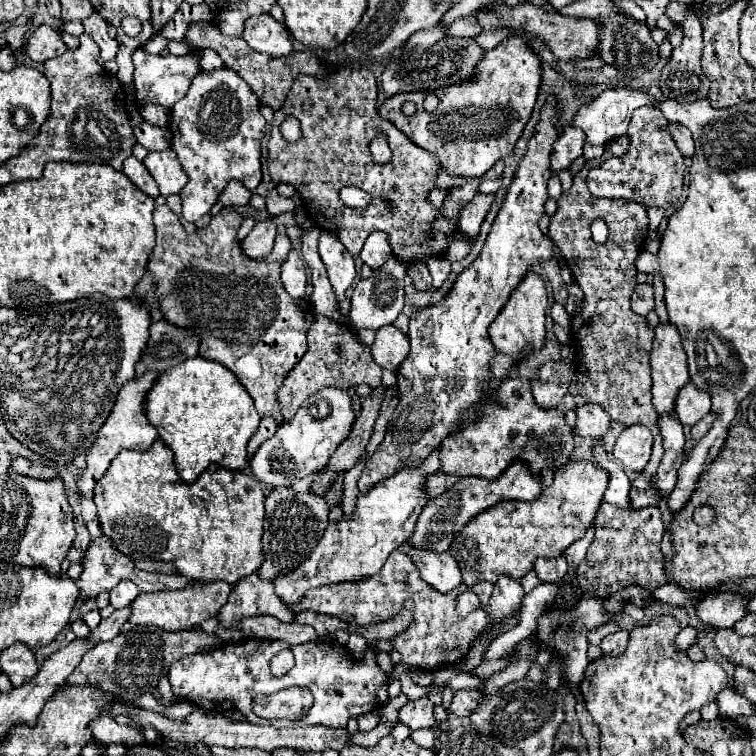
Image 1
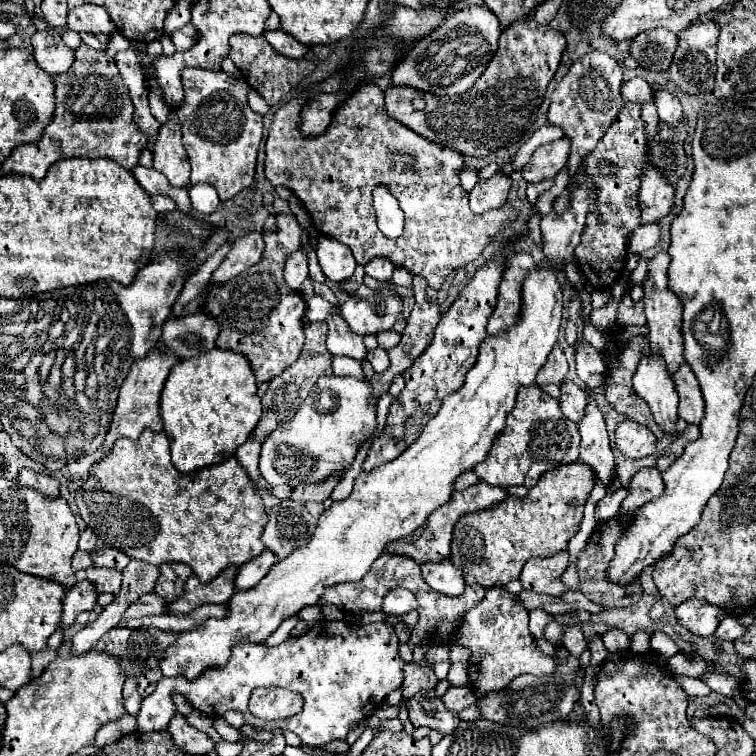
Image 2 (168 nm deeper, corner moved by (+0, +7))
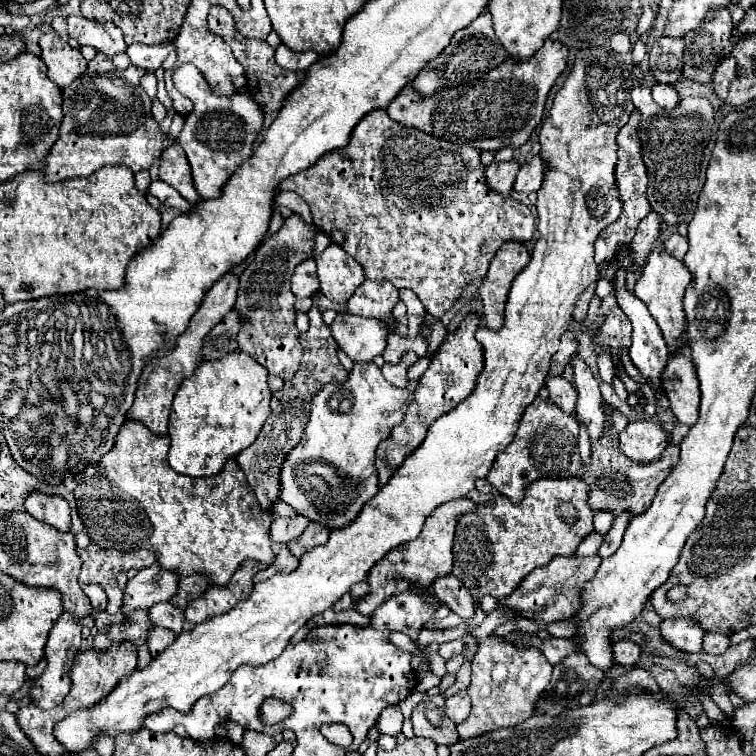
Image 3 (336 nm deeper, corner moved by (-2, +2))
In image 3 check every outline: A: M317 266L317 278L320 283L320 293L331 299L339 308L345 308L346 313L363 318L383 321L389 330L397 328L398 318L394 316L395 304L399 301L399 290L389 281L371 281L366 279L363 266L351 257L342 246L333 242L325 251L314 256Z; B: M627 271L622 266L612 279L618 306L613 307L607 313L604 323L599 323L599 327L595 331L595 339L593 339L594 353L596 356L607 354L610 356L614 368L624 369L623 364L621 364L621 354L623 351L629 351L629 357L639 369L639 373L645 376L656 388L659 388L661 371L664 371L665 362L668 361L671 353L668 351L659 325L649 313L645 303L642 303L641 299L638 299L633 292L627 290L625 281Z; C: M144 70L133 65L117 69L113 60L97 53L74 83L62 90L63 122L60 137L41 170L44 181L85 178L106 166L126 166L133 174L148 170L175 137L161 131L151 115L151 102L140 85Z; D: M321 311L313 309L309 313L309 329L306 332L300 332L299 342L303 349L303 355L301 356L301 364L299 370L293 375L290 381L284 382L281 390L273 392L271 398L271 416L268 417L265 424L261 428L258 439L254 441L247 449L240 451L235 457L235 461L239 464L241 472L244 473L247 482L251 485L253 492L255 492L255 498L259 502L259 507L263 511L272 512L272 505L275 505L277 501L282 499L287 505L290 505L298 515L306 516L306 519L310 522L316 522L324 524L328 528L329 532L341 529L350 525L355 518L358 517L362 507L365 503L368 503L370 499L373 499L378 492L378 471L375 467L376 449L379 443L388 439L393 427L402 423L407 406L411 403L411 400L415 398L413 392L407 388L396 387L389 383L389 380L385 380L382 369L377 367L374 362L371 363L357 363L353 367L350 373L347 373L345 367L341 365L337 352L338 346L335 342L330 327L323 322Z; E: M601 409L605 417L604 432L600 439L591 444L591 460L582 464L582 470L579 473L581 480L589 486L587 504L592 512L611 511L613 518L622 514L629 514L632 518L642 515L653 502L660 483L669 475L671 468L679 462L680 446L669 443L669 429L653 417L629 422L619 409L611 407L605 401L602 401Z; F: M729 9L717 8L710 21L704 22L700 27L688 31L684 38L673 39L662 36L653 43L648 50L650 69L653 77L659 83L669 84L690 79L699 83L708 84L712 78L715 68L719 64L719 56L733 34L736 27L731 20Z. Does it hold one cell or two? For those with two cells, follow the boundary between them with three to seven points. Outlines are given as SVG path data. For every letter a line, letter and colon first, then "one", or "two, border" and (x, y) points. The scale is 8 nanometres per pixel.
A: two, border (366, 279), (346, 301), (345, 307)
B: two, border (618, 306), (631, 326), (628, 350)
C: one
D: two, border (349, 373), (344, 381), (328, 382), (312, 397), (301, 438), (281, 463), (281, 498)
E: two, border (629, 422), (618, 433), (618, 448), (632, 460), (650, 462), (670, 443)
F: two, border (684, 38), (681, 72), (684, 78)

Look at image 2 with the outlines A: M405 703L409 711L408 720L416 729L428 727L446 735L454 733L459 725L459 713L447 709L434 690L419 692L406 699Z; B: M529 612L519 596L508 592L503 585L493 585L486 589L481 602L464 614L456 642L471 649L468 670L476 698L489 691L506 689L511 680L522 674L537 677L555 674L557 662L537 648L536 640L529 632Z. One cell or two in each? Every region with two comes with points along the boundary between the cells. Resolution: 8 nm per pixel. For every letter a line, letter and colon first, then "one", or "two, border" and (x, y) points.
A: one
B: one

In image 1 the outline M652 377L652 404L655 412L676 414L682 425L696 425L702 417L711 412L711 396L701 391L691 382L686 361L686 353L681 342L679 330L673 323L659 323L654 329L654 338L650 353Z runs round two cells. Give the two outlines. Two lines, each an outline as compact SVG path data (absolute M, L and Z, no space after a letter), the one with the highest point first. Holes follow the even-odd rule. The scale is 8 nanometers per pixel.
M659 323L654 329L654 338L650 353L652 377L652 404L655 412L662 416L674 414L677 393L690 381L686 353L681 342L679 330L673 323Z
M690 380L677 393L674 414L682 425L693 426L711 412L711 406L711 396Z

